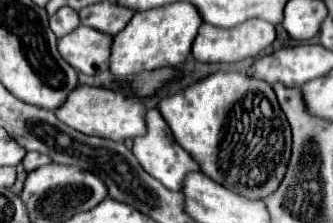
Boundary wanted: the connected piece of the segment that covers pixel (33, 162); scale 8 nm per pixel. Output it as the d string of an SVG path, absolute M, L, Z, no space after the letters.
M35 151L27 153L25 159L23 159L23 165L25 165L27 171L33 171L33 169L37 169L41 165L47 165L47 163L51 163L51 157L45 157L43 153L35 153Z

